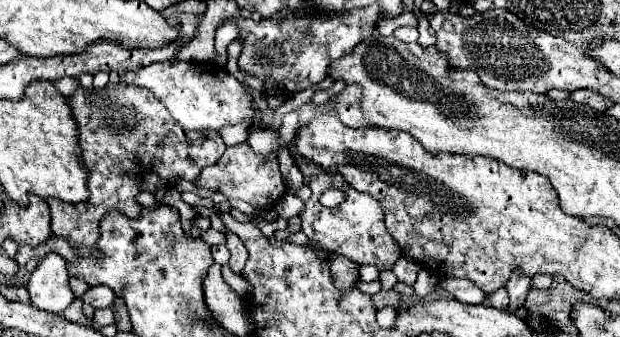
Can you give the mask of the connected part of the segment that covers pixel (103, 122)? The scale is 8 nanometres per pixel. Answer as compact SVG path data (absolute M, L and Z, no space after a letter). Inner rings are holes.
M109 82L105 88L93 88L89 92L79 84L67 104L77 120L79 148L83 152L91 196L79 204L47 198L47 204L51 208L53 234L79 248L97 244L101 236L99 224L105 214L119 212L127 218L139 218L139 192L155 194L167 190L169 184L177 180L195 182L201 168L215 164L225 152L225 142L219 132L185 130L169 116L163 102L157 100L151 90L139 86Z

